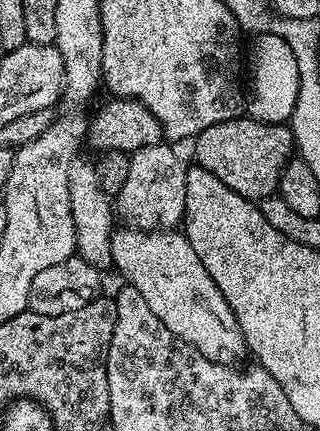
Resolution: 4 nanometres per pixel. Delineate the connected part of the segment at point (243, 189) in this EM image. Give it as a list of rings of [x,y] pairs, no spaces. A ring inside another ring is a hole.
[[[251,118],[223,120],[206,126],[206,130],[194,137],[193,144],[196,145],[192,152],[199,167],[210,170],[230,190],[253,202],[265,200],[279,189],[282,170],[294,156],[292,129],[287,123],[267,124]]]

